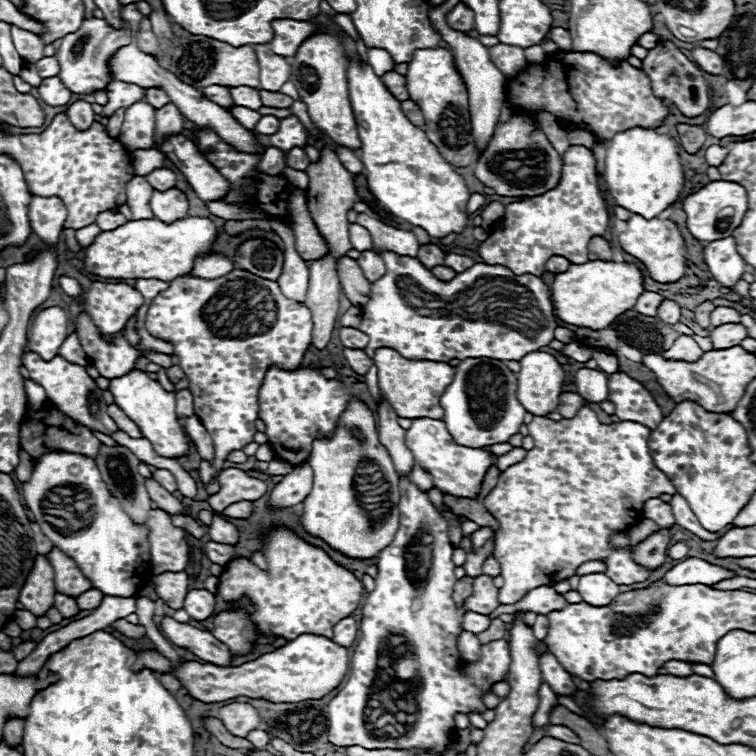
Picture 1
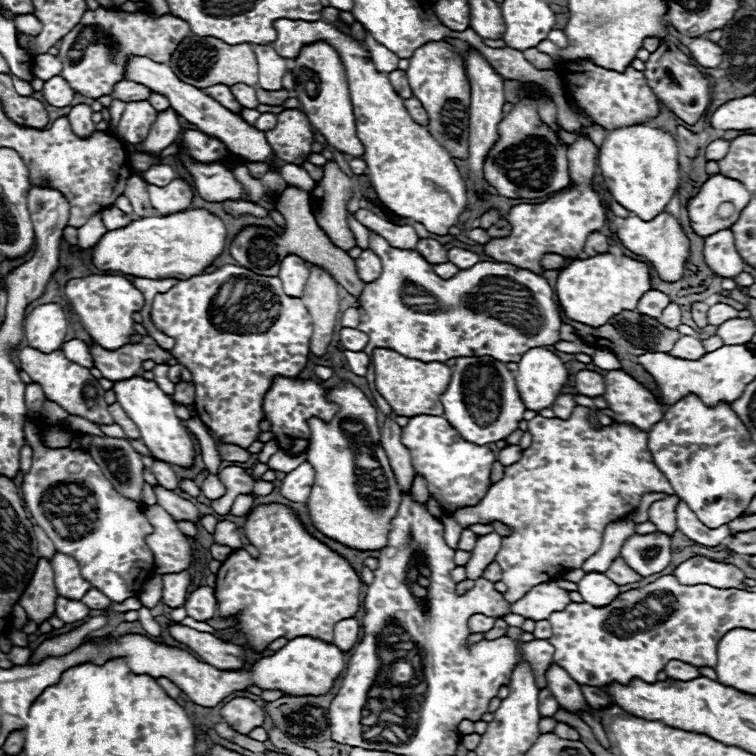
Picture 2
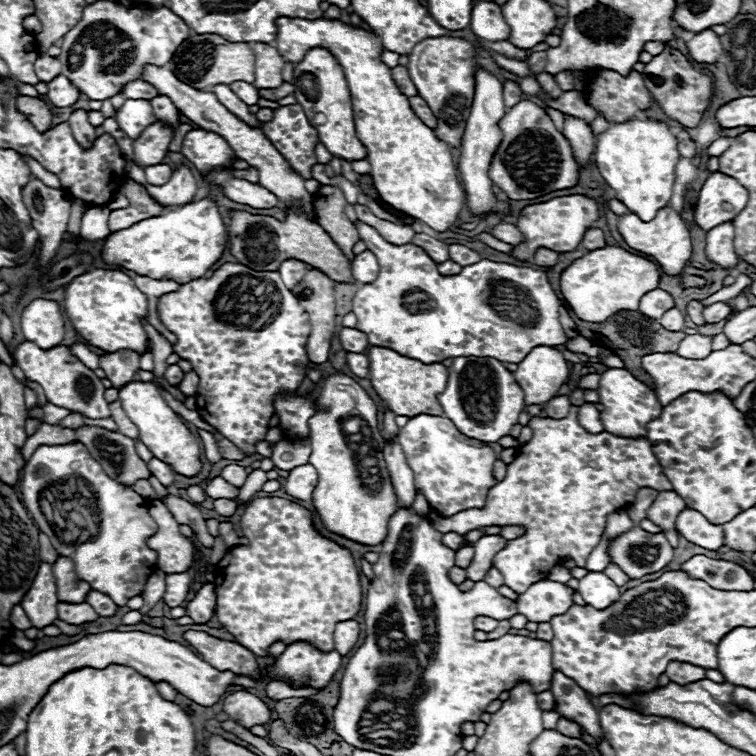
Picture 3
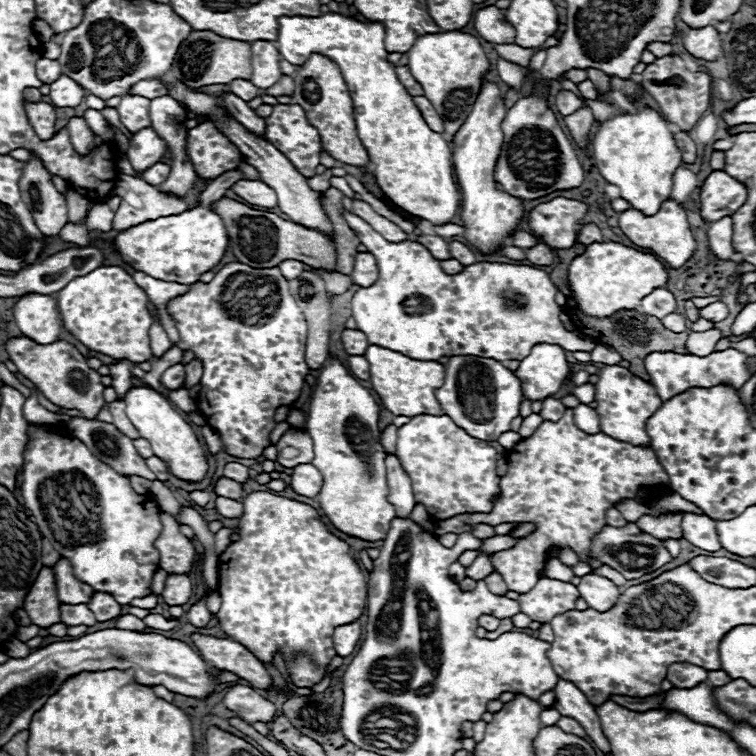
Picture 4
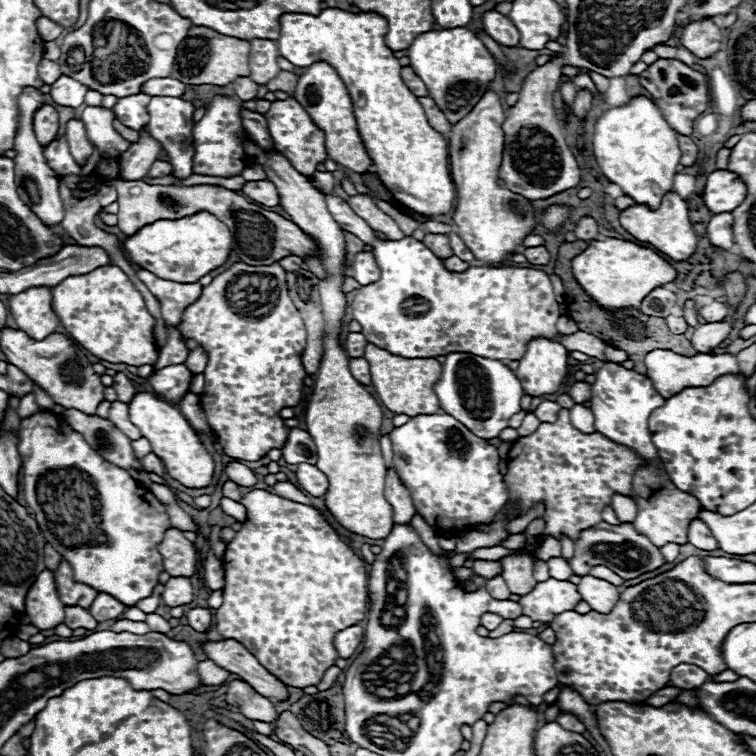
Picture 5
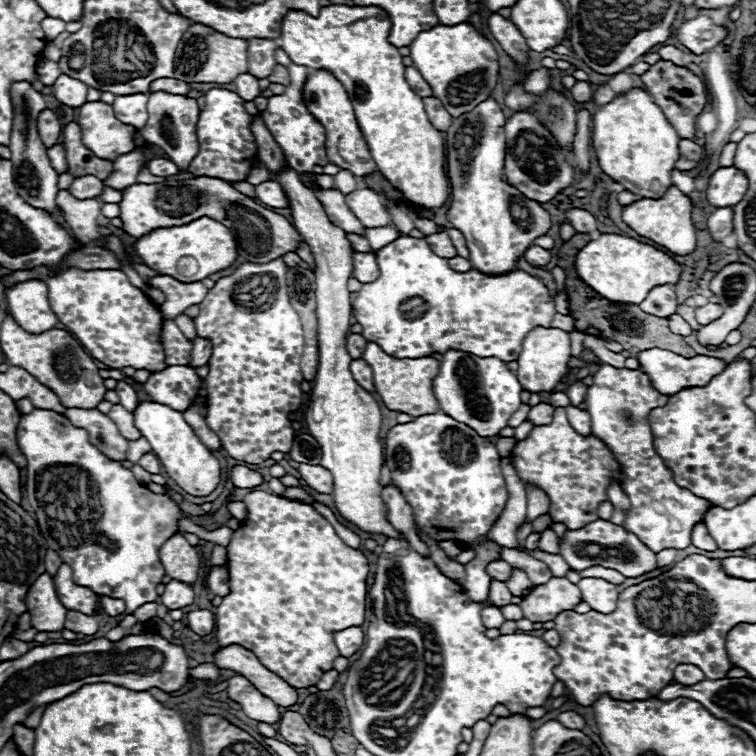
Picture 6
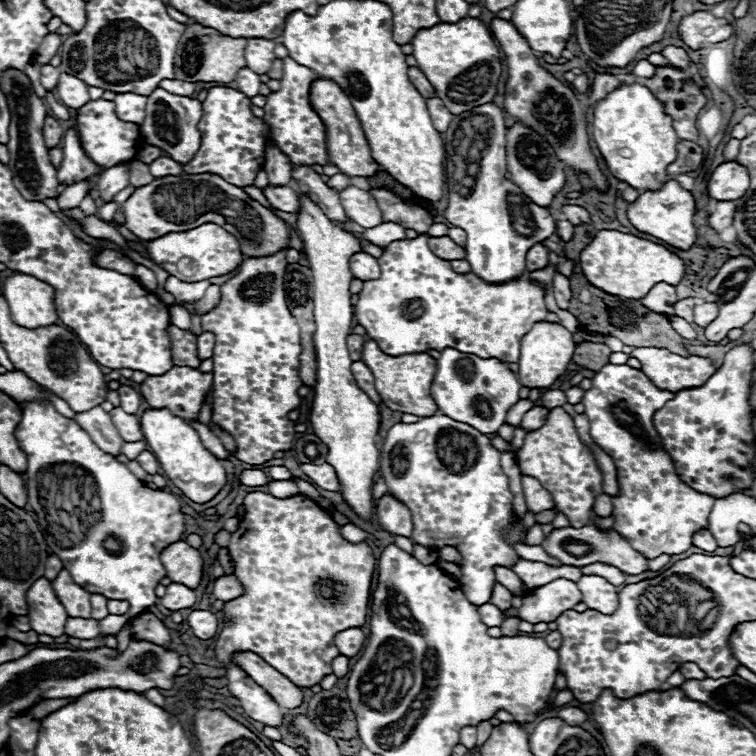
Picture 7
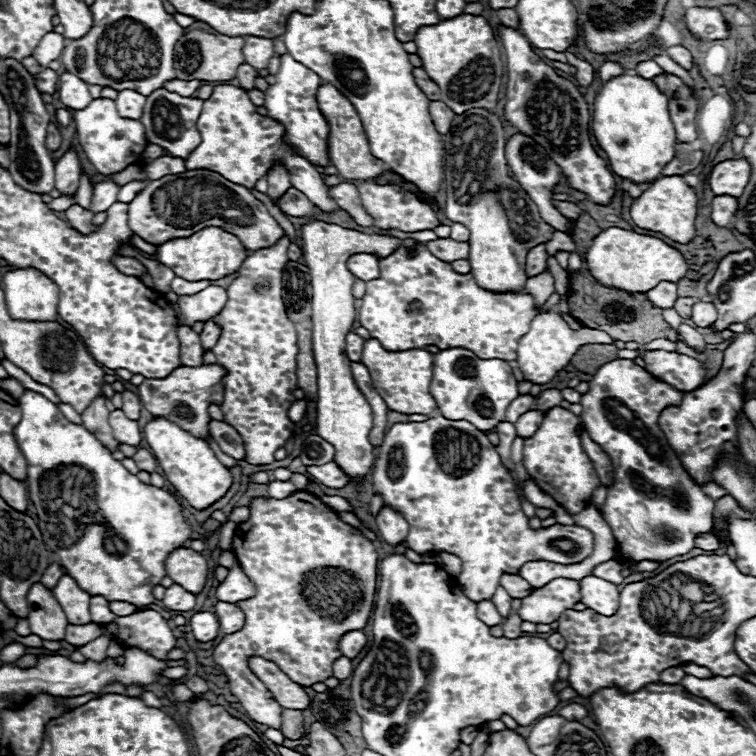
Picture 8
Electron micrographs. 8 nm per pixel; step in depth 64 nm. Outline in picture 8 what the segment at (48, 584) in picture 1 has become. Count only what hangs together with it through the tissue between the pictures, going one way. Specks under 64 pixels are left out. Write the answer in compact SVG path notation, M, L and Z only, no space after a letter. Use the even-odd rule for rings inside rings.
M40 582L34 584L34 588L28 592L28 606L28 622L32 634L40 636L42 640L64 640L68 620L52 590L44 588Z

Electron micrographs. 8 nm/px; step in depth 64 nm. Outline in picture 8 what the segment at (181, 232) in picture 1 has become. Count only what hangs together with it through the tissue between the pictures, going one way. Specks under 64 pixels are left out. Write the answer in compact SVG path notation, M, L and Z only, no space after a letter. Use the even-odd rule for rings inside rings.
M204 228L190 238L176 238L160 244L156 260L184 280L220 280L228 274L238 272L246 256L250 256L250 250L246 250L234 234L224 232L222 228Z

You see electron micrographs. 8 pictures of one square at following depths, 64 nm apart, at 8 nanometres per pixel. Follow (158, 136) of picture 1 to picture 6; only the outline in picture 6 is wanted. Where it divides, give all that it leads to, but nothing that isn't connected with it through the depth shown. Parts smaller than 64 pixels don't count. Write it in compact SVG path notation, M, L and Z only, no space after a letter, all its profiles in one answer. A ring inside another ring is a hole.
M138 150L124 154L114 162L112 174L106 180L102 180L102 184L110 186L114 190L124 190L136 182L136 174L142 164L146 164L146 160L142 158L142 154Z

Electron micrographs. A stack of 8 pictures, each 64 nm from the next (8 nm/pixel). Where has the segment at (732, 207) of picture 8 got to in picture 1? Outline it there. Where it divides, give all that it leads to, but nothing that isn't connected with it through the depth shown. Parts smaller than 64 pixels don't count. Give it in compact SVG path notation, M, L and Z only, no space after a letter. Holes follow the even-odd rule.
M724 236L722 240L714 240L704 246L704 260L712 276L722 284L734 290L734 284L748 270L748 264L736 252L736 242L732 236Z

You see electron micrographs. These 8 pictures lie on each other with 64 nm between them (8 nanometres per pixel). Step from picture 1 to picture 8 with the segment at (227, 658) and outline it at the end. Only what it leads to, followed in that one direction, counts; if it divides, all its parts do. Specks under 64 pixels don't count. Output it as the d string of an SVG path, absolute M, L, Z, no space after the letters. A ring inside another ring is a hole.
M250 658L250 670L266 684L266 688L274 694L278 704L288 710L306 710L310 708L310 696L306 694L304 686L292 682L274 662L264 658Z

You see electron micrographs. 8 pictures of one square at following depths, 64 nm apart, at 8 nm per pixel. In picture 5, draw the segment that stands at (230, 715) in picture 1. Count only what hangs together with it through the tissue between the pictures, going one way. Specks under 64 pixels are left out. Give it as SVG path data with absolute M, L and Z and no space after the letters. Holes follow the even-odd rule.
M232 680L228 684L226 692L226 702L232 706L238 706L240 712L250 718L250 720L260 720L260 722L274 722L278 718L278 712L274 704L258 694L248 682L244 680Z

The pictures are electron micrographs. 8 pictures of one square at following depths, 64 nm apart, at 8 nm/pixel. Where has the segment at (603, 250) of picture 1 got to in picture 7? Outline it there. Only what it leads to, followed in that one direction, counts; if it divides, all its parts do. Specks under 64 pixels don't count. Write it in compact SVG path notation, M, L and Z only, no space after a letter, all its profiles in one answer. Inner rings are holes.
M566 204L566 206L562 206L562 214L564 214L564 218L566 218L568 222L572 222L574 226L578 226L578 224L582 224L582 222L592 222L592 220L590 220L590 214L588 214L584 208L580 208L580 206Z

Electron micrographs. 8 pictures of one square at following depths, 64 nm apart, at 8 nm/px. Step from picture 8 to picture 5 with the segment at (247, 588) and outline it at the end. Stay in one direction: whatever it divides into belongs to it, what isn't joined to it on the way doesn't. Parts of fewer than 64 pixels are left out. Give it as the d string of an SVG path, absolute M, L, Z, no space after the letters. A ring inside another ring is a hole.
M208 554L206 562L204 562L204 582L212 592L224 590L224 566L212 554Z

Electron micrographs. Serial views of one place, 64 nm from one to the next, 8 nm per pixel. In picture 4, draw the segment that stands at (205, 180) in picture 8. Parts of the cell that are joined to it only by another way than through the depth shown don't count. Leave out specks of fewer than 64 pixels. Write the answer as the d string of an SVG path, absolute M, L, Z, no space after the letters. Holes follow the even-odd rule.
M120 174L120 178L114 184L114 192L122 198L120 208L116 210L114 222L112 222L112 228L118 230L118 232L124 232L124 230L128 230L132 226L138 226L138 224L142 224L146 220L154 220L158 216L172 216L172 214L184 212L186 208L194 208L198 204L198 200L200 200L200 194L178 198L174 194L160 192L156 186L144 182L142 178L134 178L134 176L126 176L126 174ZM222 196L220 200L212 202L210 208L214 208L214 212L218 212L222 222L226 224L230 236L230 248L238 258L238 262L242 264L250 264L252 268L272 268L278 266L282 260L294 258L314 268L326 268L326 270L336 268L334 244L318 230L304 228L292 220L282 220L280 216L268 210L258 210L236 198Z

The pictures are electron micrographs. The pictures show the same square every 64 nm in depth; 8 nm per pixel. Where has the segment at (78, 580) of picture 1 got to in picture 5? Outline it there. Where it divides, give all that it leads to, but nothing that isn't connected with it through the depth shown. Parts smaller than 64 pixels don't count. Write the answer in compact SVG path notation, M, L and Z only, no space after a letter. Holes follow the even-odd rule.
M62 560L62 564L54 570L54 580L56 580L56 590L58 598L62 600L64 606L80 606L90 610L94 598L98 592L86 584L78 584L72 578L72 568Z

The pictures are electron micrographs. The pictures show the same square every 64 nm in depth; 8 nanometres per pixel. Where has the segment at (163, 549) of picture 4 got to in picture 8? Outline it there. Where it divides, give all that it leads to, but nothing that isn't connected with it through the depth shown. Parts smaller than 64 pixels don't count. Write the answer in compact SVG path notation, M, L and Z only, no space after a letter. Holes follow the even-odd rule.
M178 548L166 558L166 574L188 592L202 592L208 578L208 564L200 552Z

